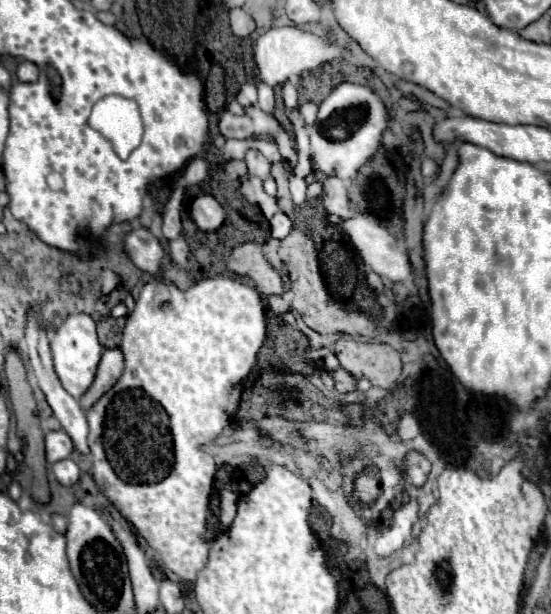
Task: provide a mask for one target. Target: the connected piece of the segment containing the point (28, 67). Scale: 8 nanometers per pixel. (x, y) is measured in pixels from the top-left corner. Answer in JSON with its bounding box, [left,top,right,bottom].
[16,61,38,83]

